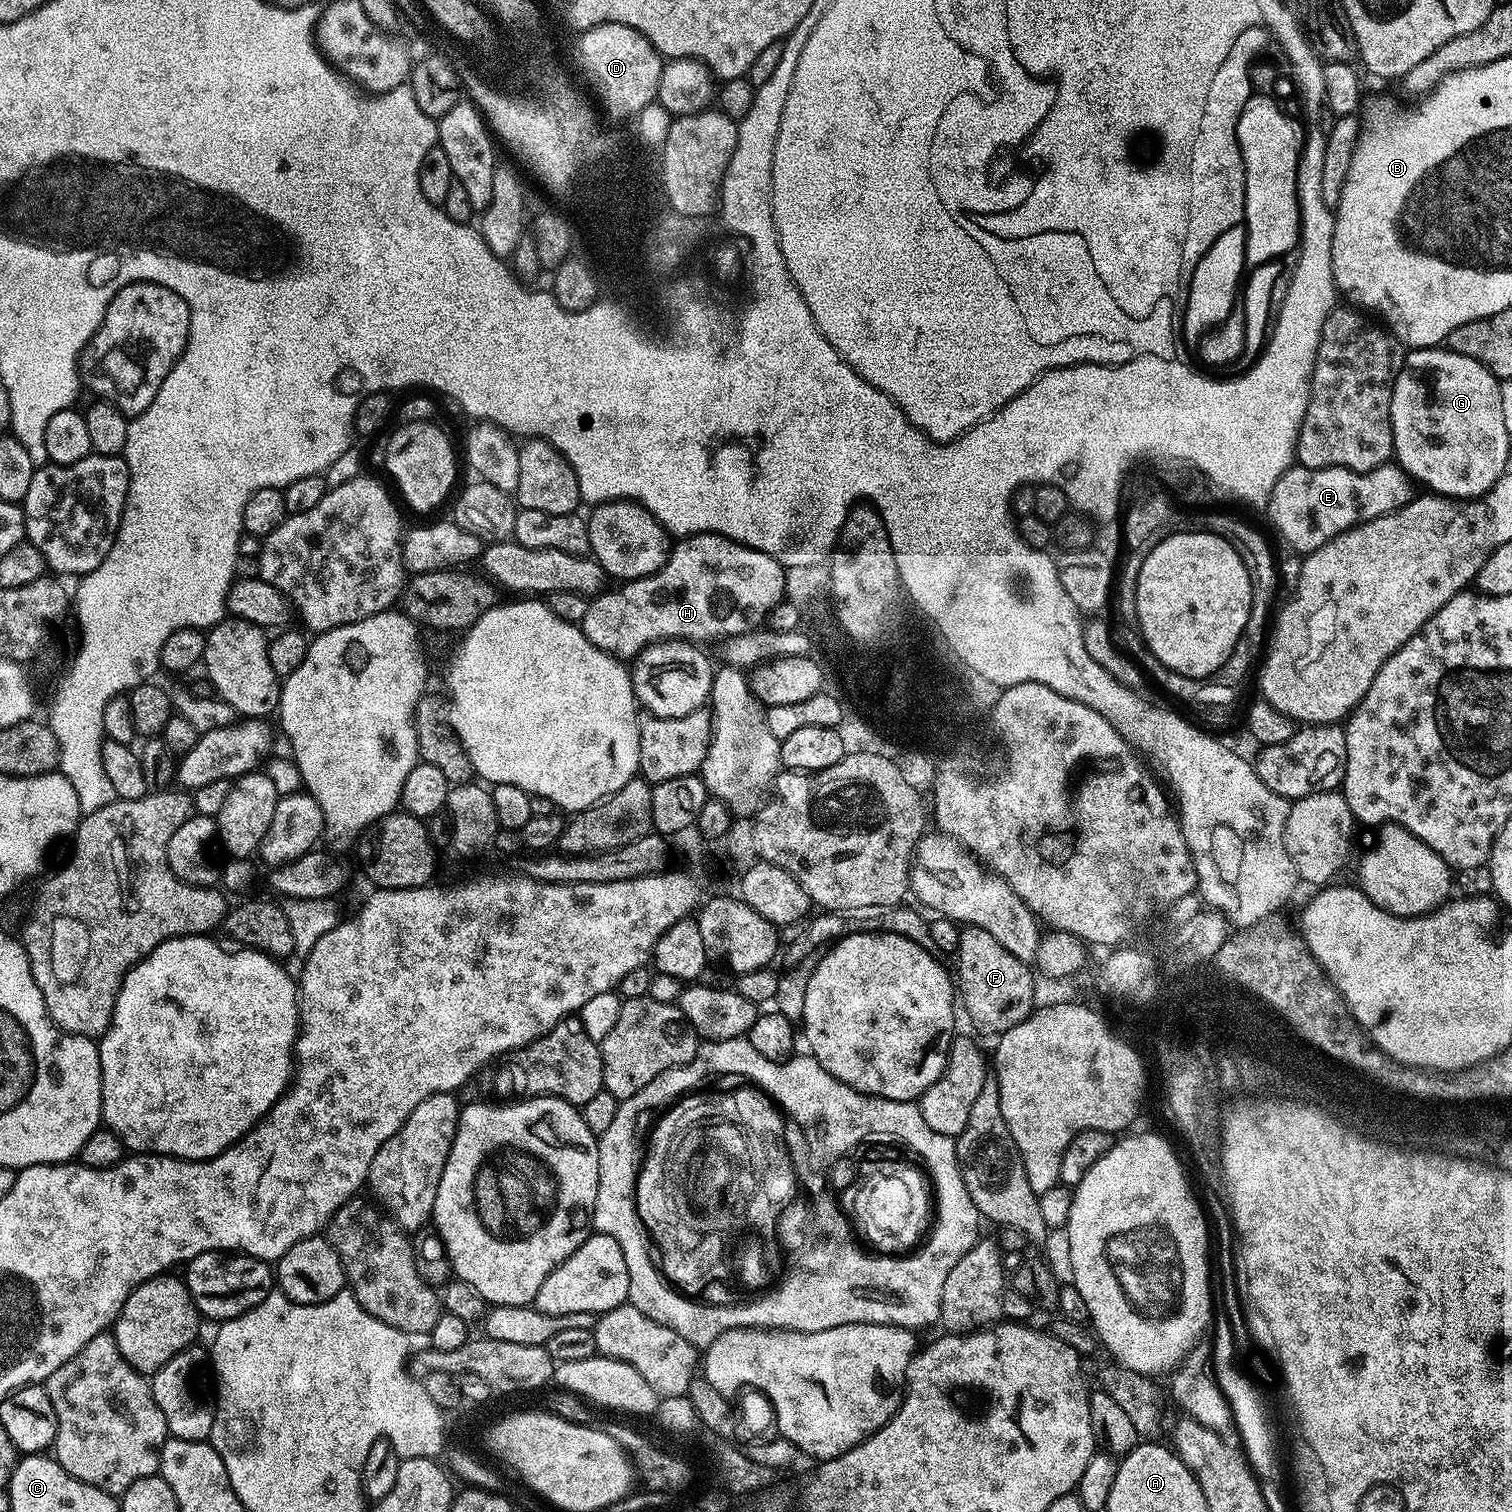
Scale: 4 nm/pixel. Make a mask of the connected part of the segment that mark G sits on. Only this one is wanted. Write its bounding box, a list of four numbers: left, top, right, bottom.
[1390,346,1510,498]

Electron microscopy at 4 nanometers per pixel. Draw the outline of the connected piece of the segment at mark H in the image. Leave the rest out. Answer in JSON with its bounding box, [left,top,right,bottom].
[578,532,785,662]

